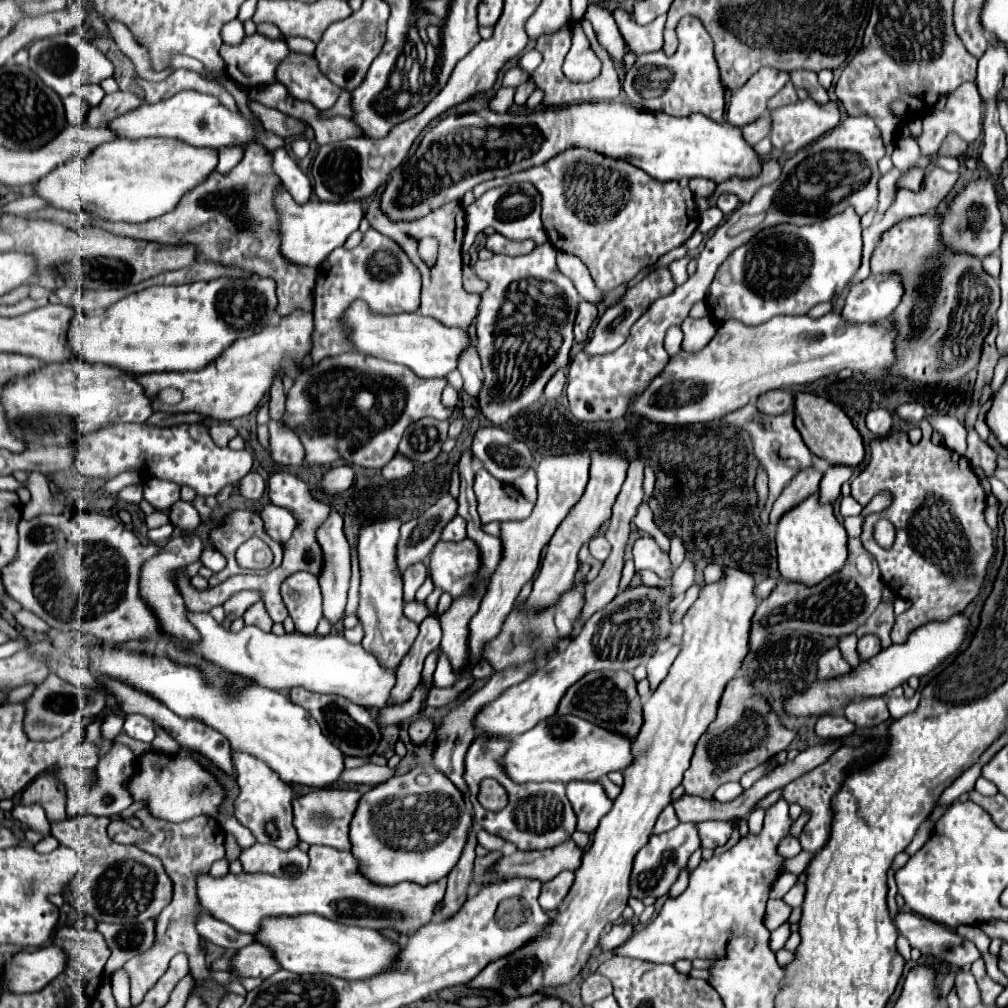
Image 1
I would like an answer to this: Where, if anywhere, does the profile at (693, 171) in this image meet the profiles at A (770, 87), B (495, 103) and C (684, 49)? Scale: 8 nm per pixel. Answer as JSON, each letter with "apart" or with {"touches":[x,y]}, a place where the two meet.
{"A":{"touches":[731,123]},"B":{"touches":[496,111]},"C":{"touches":[673,115]}}

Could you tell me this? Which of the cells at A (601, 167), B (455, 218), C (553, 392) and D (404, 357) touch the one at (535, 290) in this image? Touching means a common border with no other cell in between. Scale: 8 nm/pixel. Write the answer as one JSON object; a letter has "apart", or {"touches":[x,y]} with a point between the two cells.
{"A":{"touches":[552,245]},"B":{"touches":[477,312]},"C":{"touches":[550,379]},"D":{"touches":[474,339]}}

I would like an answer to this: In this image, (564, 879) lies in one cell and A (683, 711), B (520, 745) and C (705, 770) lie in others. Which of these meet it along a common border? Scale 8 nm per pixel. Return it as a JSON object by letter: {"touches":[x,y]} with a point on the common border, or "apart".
{"A":{"touches":[568,891]},"B":"apart","C":"apart"}

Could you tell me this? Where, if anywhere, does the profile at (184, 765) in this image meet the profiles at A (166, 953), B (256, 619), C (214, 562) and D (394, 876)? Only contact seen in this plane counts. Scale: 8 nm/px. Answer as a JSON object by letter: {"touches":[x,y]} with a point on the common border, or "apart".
{"A":{"touches":[175,821]},"B":"apart","C":"apart","D":"apart"}

